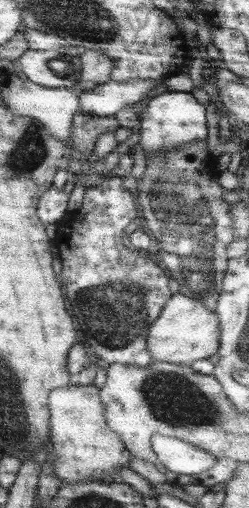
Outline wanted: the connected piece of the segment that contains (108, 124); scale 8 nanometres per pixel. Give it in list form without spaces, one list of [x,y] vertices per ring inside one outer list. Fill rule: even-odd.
[[[78,112],[74,118],[72,142],[74,142],[76,150],[80,150],[84,156],[92,156],[100,136],[104,138],[106,134],[114,134],[118,128],[122,128],[122,124],[120,124],[120,120],[116,120],[116,116],[94,120],[94,118]]]

